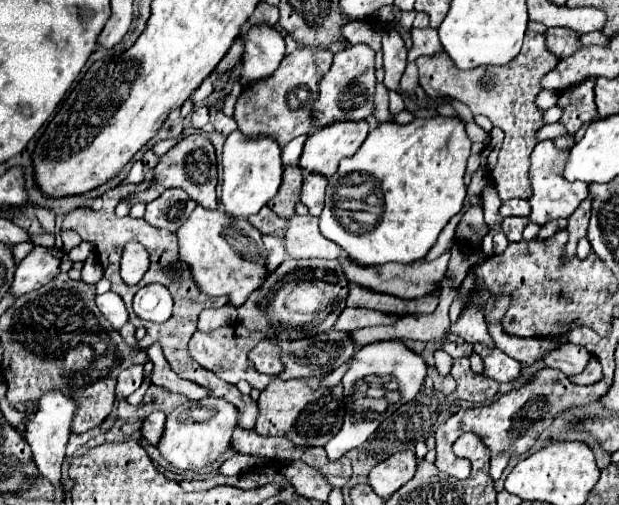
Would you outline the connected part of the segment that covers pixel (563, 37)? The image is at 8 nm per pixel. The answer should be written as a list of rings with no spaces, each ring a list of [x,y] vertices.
[[[561,27],[547,29],[545,39],[547,39],[547,49],[551,53],[555,53],[557,57],[573,55],[573,51],[577,51],[581,47],[581,43],[577,41],[579,35],[573,33],[573,31],[569,31],[569,29],[561,29]]]

